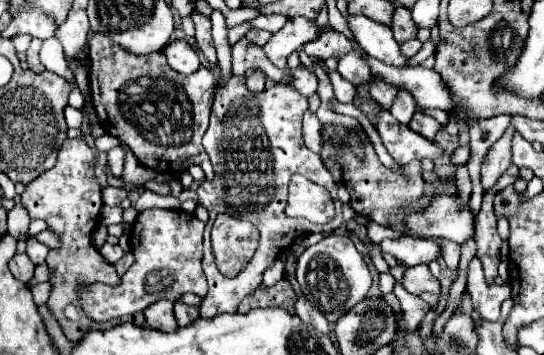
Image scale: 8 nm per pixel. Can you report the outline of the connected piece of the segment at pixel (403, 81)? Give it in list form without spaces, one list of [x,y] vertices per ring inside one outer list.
[[[366,53],[364,59],[368,61],[376,79],[382,79],[396,87],[406,87],[414,95],[416,103],[420,103],[422,107],[438,107],[442,111],[454,109],[454,97],[450,97],[450,89],[442,85],[442,77],[438,77],[434,69],[426,69],[422,65],[394,67],[374,57],[366,57]]]

